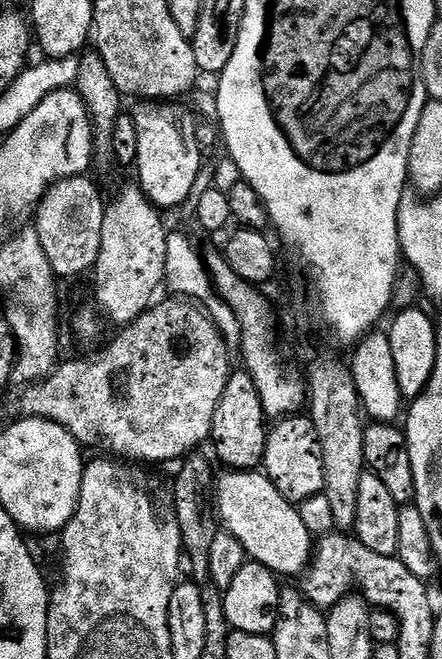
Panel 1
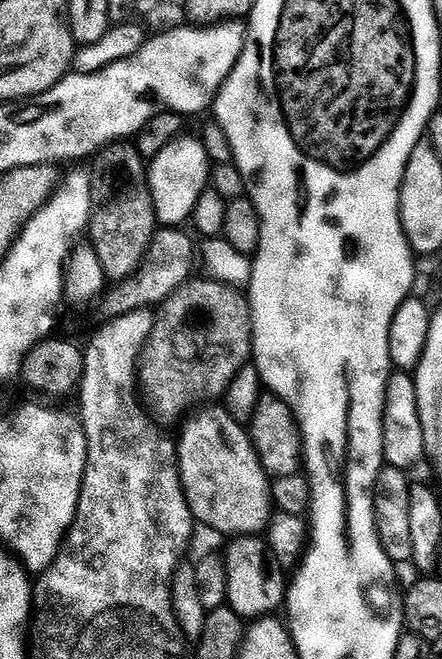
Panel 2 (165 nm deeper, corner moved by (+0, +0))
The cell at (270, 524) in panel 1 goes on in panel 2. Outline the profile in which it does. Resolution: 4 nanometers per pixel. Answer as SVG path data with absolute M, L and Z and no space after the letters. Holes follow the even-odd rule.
M208 406L197 411L183 425L183 428L184 433L178 436L180 481L193 517L199 523L201 520L208 528L217 528L218 531L225 532L228 538L255 536L263 533L274 515L274 505L270 491L270 477L260 465L249 429L241 421L232 417L227 408L223 406Z

